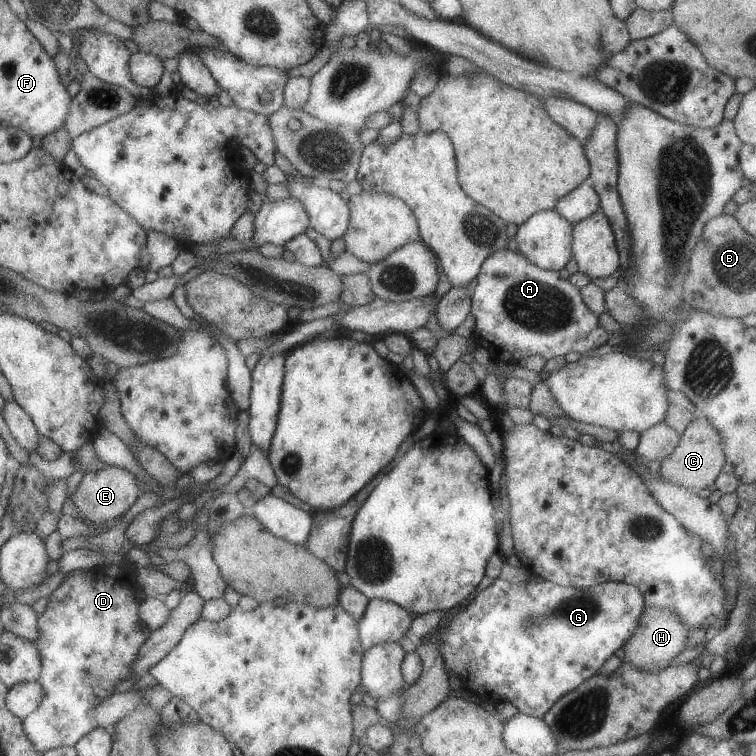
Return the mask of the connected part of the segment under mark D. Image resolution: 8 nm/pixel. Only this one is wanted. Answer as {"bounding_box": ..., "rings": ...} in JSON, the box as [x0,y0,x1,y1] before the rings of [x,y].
{"bounding_box":[24,560,151,753],"rings":[[[125,560],[123,564],[103,565],[94,570],[75,570],[71,572],[70,575],[65,578],[63,584],[53,592],[52,596],[49,598],[50,601],[48,602],[47,610],[39,615],[39,640],[37,640],[36,643],[39,647],[39,654],[42,656],[43,670],[41,676],[39,676],[39,682],[43,685],[43,690],[45,690],[45,700],[43,700],[41,707],[24,719],[25,732],[27,732],[29,740],[31,740],[32,744],[35,744],[35,748],[37,748],[39,752],[46,753],[57,747],[75,747],[80,739],[99,727],[97,710],[99,710],[99,706],[103,704],[103,700],[107,697],[111,698],[113,694],[118,692],[115,691],[115,687],[121,680],[125,680],[133,675],[133,665],[135,664],[135,660],[137,660],[137,654],[139,654],[139,650],[143,648],[148,633],[151,631],[141,616],[141,603],[144,601],[146,595],[144,591],[138,589],[140,585],[137,581],[135,570],[135,565],[128,560]]]}

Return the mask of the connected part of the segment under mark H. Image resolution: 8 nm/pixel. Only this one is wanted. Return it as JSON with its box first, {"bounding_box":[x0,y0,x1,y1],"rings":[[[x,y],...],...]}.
{"bounding_box":[623,607,687,670],"rings":[[[644,607],[633,636],[623,645],[623,661],[635,668],[641,668],[641,670],[665,668],[671,664],[671,660],[677,656],[677,652],[686,648],[687,631],[687,628],[675,616],[675,612],[669,612],[664,608]]]}

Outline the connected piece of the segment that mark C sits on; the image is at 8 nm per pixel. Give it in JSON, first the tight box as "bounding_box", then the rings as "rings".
{"bounding_box":[658,416,726,492],"rings":[[[702,416],[694,418],[687,424],[679,437],[676,447],[660,460],[658,473],[663,480],[682,486],[692,492],[698,492],[714,484],[715,478],[721,472],[721,466],[726,463],[723,450],[721,450],[721,436],[715,432],[715,428]]]}

